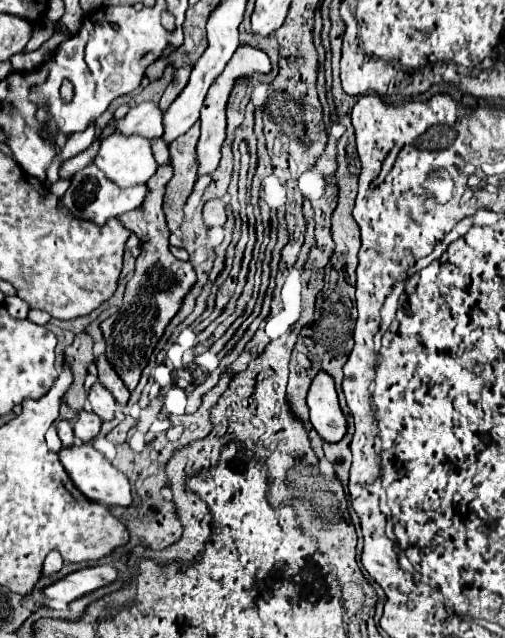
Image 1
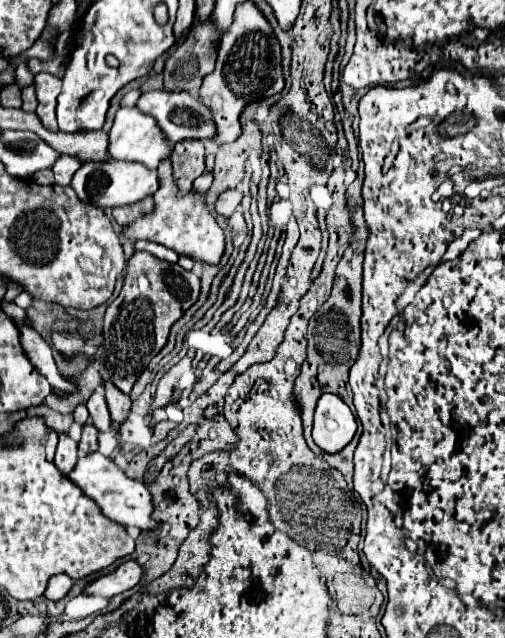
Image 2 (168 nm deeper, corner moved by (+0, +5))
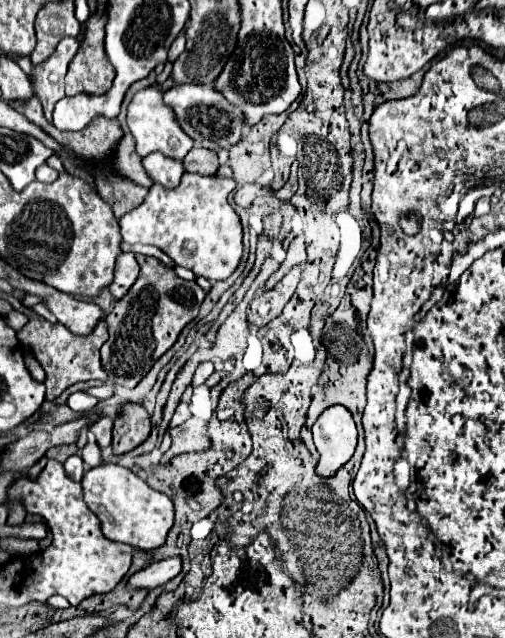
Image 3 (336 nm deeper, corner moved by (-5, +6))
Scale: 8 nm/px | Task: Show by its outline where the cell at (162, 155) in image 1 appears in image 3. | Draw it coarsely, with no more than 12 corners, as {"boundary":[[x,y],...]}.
{"boundary":[[232,178],[153,184],[122,240],[226,280],[242,258]]}

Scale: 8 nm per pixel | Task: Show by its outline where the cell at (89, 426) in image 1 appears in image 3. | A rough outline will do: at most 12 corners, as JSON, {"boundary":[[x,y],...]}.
{"boundary":[[94,440],[80,450],[86,470],[102,462]]}

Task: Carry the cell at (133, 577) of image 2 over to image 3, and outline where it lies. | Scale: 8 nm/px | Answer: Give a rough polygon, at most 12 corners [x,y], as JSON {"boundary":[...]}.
{"boundary":[[180,558],[152,562],[128,578],[128,588],[156,588],[182,568]]}

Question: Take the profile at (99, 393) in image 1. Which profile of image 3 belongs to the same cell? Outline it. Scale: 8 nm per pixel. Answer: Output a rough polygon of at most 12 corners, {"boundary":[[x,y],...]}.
{"boundary":[[98,418],[90,430],[100,448],[112,442],[112,418]]}

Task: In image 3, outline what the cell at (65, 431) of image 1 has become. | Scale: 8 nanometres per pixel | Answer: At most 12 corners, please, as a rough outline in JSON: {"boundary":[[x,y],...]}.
{"boundary":[[78,454],[64,462],[64,470],[72,480],[80,482],[84,462]]}

